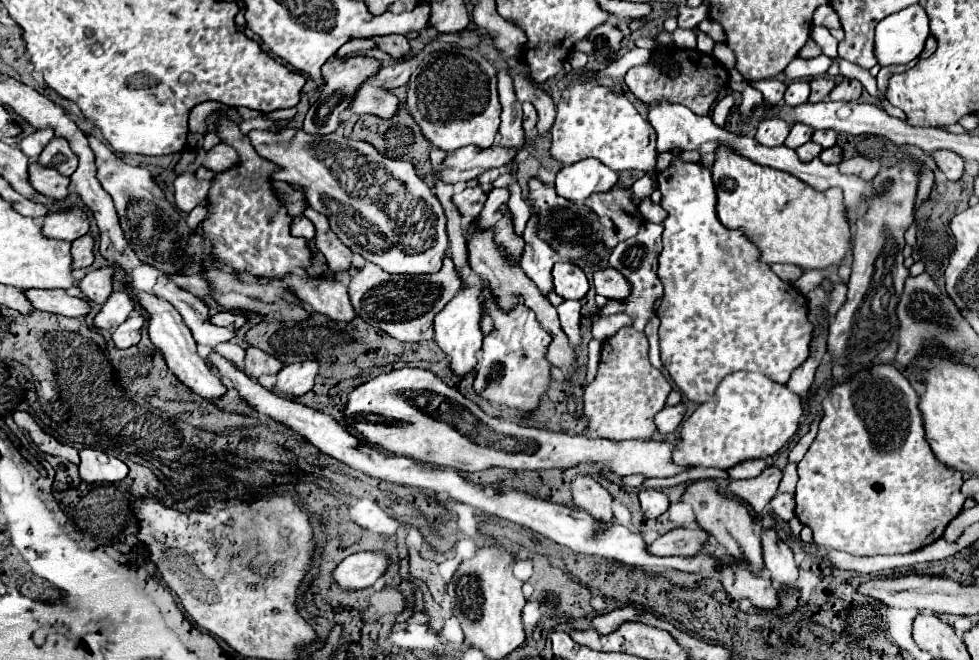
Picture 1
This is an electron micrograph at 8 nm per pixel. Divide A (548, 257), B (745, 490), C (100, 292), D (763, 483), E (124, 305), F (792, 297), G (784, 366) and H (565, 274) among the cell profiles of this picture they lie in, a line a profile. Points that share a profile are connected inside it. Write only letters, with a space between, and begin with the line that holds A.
A
B D
C
E
F G
H

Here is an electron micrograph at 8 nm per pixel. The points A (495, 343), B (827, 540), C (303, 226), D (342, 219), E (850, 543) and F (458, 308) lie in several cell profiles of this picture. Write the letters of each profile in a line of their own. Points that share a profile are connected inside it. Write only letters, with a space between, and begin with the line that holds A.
A
B E
C
D
F

